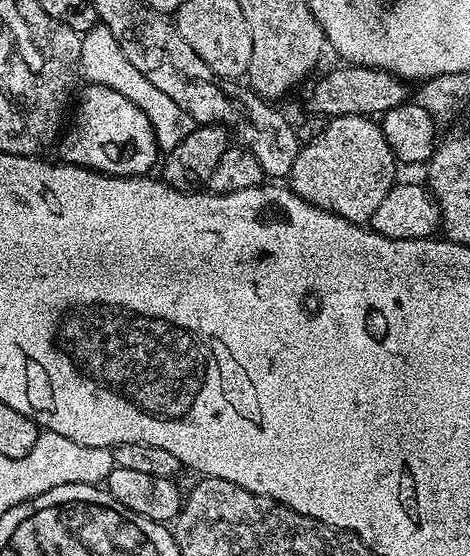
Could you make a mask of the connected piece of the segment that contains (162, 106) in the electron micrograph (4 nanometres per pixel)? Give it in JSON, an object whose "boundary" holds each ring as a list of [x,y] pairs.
{"boundary":[[[102,24],[95,25],[81,37],[79,72],[84,83],[108,86],[113,88],[113,92],[121,92],[125,100],[133,100],[133,104],[137,104],[137,108],[141,108],[141,112],[149,116],[149,124],[153,128],[160,151],[177,148],[177,144],[181,144],[181,140],[185,140],[185,136],[189,136],[189,132],[197,125],[181,107],[169,100],[169,96],[165,96],[165,92],[161,92],[161,88],[149,84],[149,80],[145,80],[145,76],[141,76],[141,72],[137,72],[137,68],[129,64],[129,59],[125,52],[121,52],[121,44],[117,44],[113,32],[109,32],[109,28]]]}

